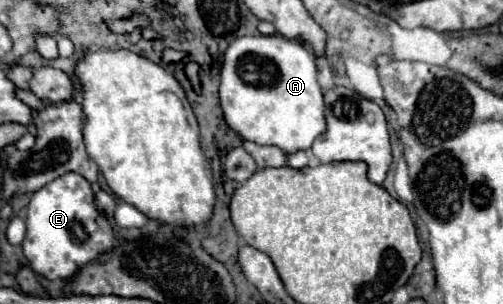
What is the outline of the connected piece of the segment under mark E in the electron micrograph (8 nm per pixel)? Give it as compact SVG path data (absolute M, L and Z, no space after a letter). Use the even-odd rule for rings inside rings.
M65 173L33 193L27 207L27 235L23 253L31 269L53 281L73 279L95 255L115 247L115 233L107 217L95 207L95 197L89 181L79 173Z

